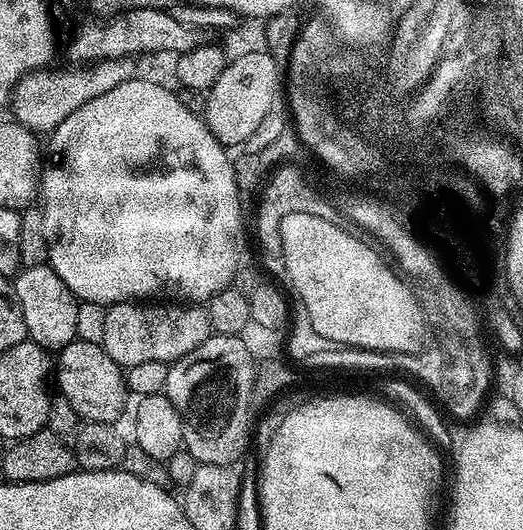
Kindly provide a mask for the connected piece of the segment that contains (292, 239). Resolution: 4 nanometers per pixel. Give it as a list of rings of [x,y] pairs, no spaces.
[[[308,213],[290,214],[284,218],[281,234],[281,252],[286,255],[286,264],[290,264],[290,276],[294,276],[294,284],[298,284],[298,292],[302,292],[302,296],[306,296],[306,304],[310,304],[310,316],[314,316],[314,328],[318,328],[318,332],[326,332],[326,336],[334,336],[334,340],[354,340],[354,344],[368,344],[374,350],[404,350],[414,341],[416,334],[424,330],[422,323],[416,319],[414,303],[408,302],[408,289],[403,287],[399,273],[393,267],[382,268],[382,264],[378,264],[377,247],[369,248],[366,244],[354,244],[353,238],[346,236],[344,229],[330,228],[326,218],[316,218]]]

